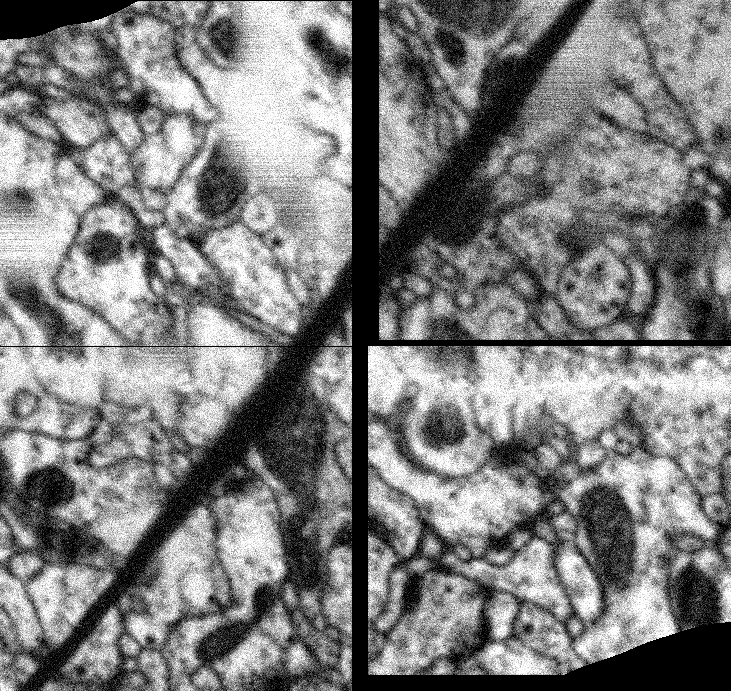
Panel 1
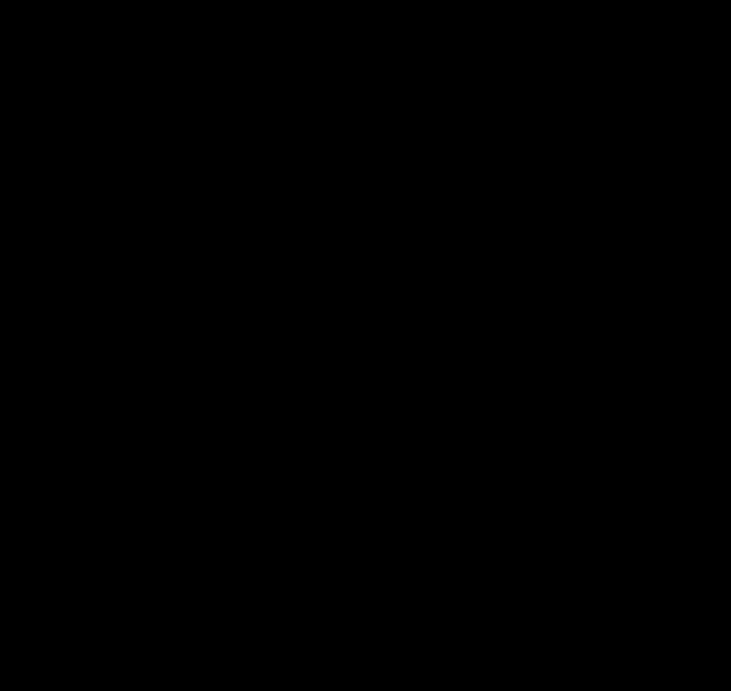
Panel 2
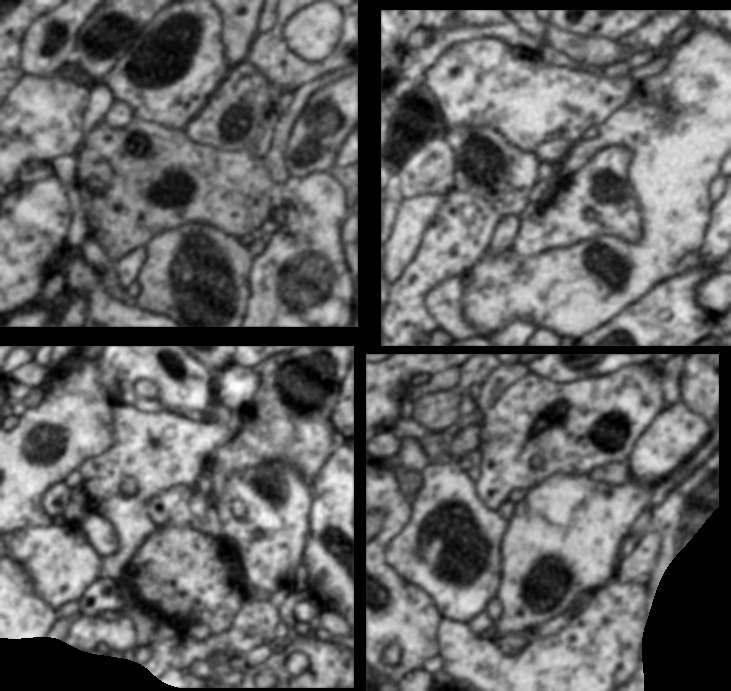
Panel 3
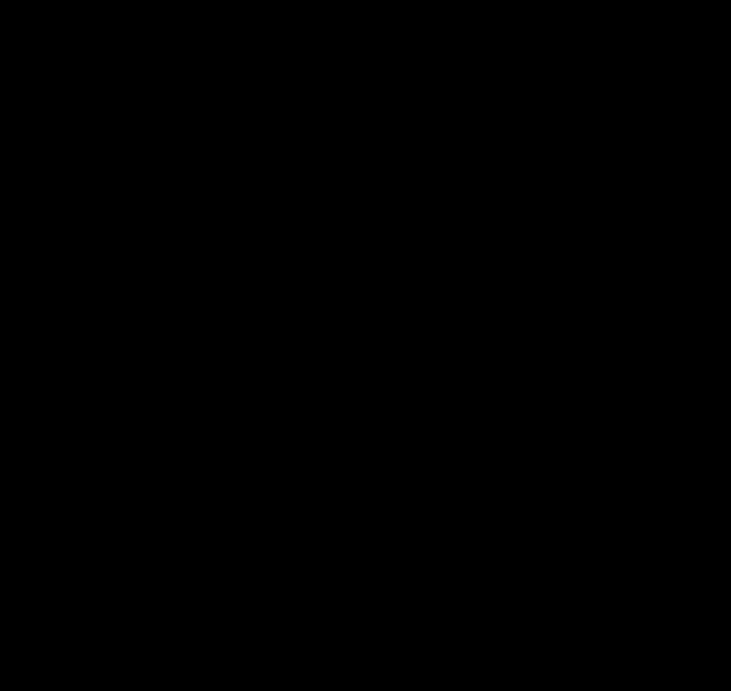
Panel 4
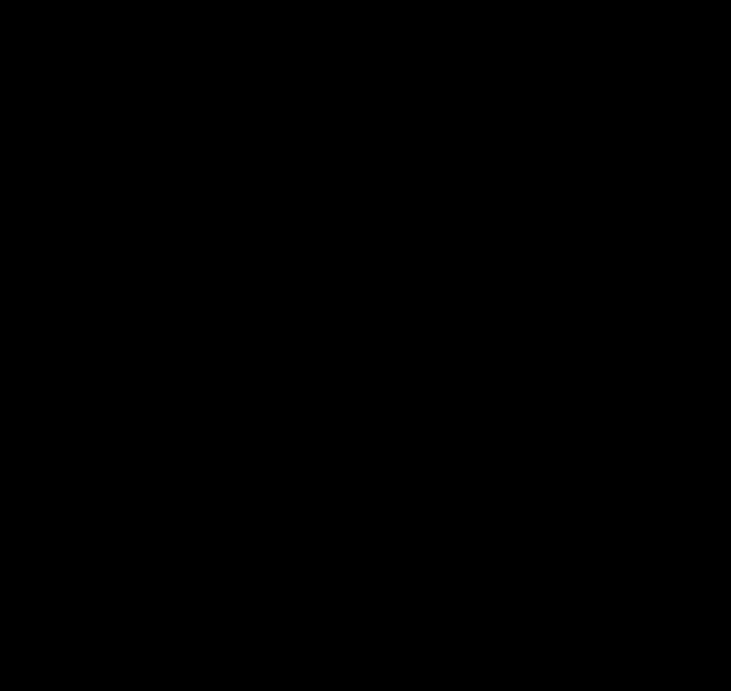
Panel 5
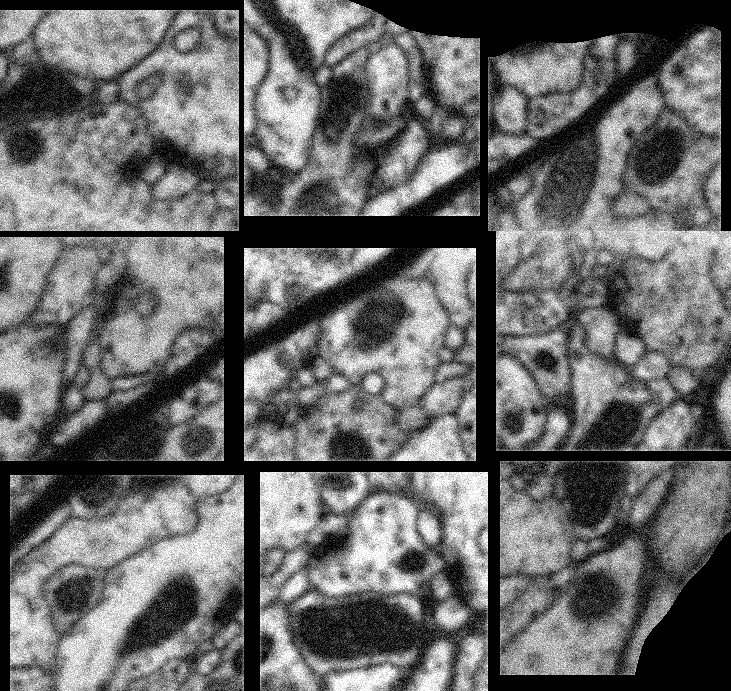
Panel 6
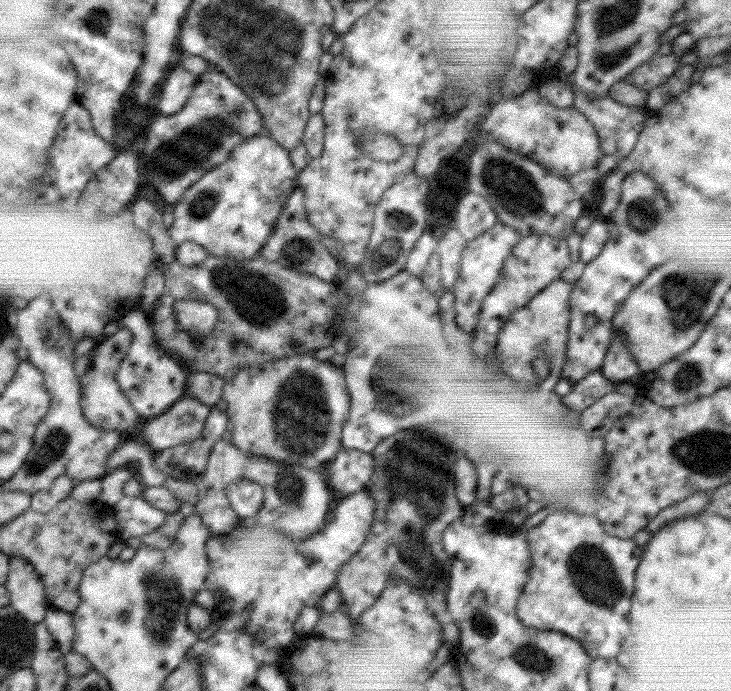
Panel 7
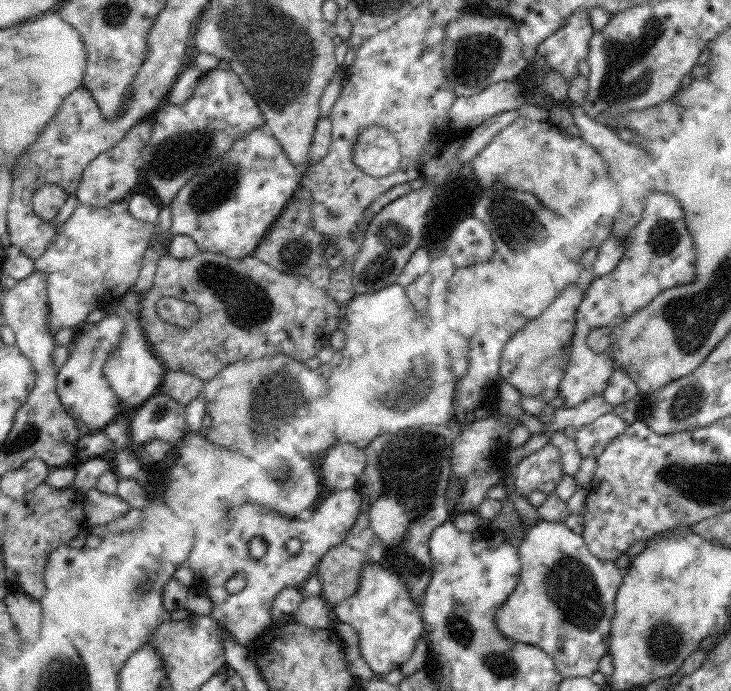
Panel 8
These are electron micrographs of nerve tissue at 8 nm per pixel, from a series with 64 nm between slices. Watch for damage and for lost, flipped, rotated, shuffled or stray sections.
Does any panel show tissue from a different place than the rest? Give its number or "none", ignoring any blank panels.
none

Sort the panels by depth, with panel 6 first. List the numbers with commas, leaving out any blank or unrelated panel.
6, 1, 7, 8, 3

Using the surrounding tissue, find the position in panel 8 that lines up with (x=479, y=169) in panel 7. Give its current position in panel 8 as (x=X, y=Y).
(x=480, y=193)

